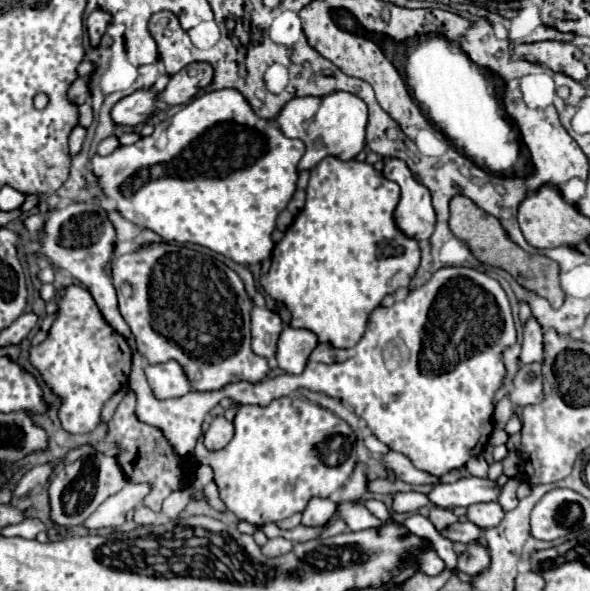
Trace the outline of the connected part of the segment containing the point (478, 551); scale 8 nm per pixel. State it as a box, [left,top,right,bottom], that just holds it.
[458,540,490,574]

